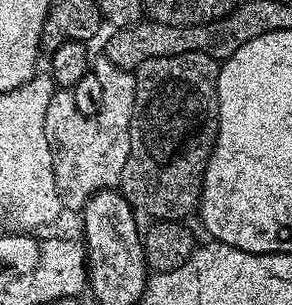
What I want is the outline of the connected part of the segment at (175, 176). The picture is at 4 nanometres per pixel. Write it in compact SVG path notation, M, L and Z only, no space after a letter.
M201 51L154 57L135 68L136 96L130 121L130 153L118 190L137 212L184 221L200 206L208 158L220 128L220 63Z

